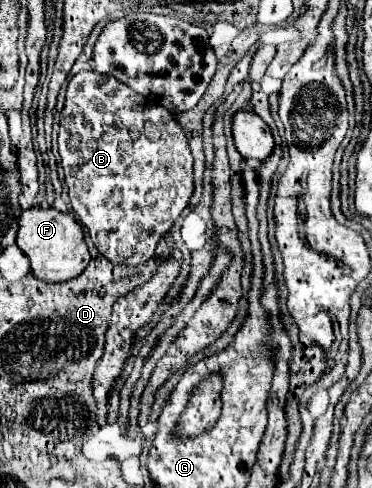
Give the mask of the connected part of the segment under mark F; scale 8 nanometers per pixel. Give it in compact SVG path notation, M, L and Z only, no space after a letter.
M54 208L24 210L22 216L18 218L16 244L30 258L30 266L32 266L34 276L38 280L46 280L46 282L72 280L90 262L90 252L88 252L88 246L84 242L82 226L76 222L76 218L72 214L64 214L64 212L58 212Z

